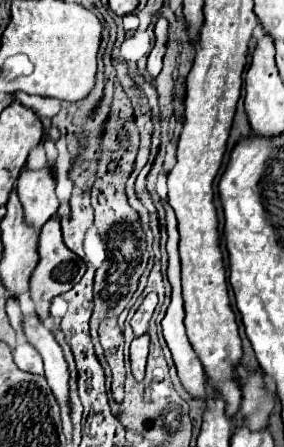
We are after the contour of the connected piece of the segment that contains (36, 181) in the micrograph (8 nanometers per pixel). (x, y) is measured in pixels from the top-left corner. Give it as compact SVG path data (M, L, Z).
M52 167L42 169L22 169L22 175L18 175L18 197L24 207L24 221L40 229L58 209L58 199L54 193L56 187L56 175Z

